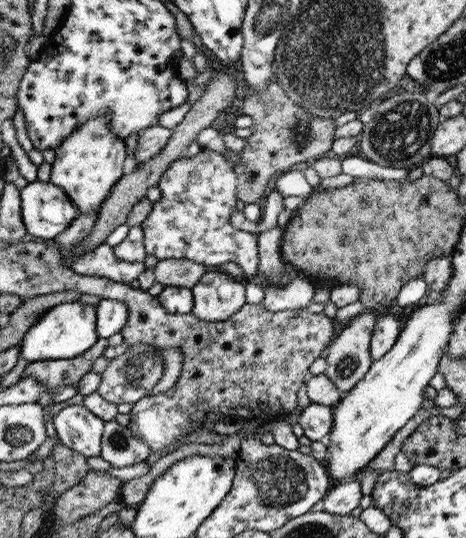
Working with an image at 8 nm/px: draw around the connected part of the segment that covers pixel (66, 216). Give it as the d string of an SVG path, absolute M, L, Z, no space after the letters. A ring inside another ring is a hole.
M39 180L21 189L21 210L27 237L35 241L54 240L79 214L62 186Z

